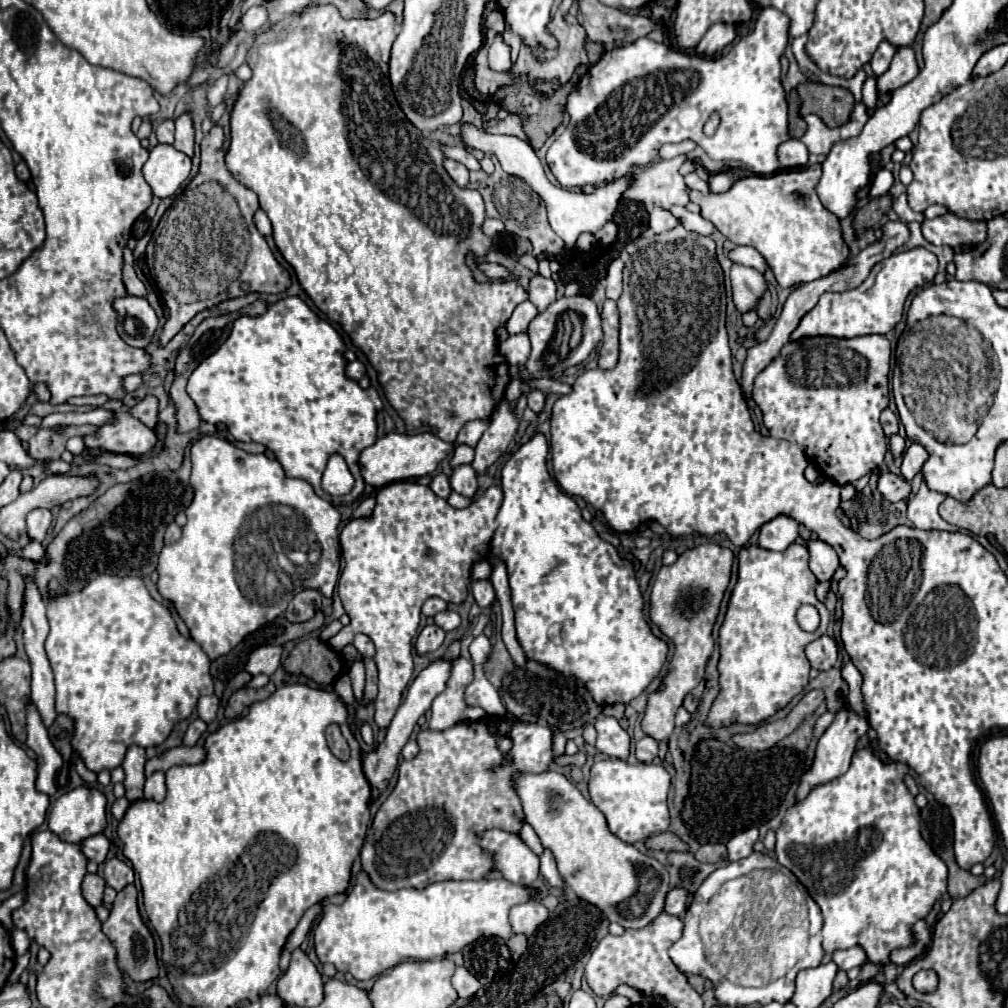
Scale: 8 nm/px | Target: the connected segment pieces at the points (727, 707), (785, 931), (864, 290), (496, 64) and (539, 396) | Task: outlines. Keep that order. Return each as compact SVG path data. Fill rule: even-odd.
M790 544L782 552L760 546L740 550L738 582L720 626L720 694L708 714L708 724L760 724L806 688L810 662L804 648L826 632L830 620L826 606L814 594L816 584L818 580L808 568L808 550L802 544ZM802 604L818 608L820 626L816 632L804 632L798 626L796 610Z
M752 852L750 856L738 862L728 862L726 866L716 868L694 892L692 902L684 914L684 932L680 940L676 940L668 950L670 960L684 974L700 974L702 978L708 978L713 984L715 997L722 1005L743 1007L754 1002L768 1004L774 1000L780 1004L786 1004L794 994L796 974L804 968L818 966L824 956L824 950L820 946L822 942L820 940L820 926L822 926L820 908L807 890L796 883L800 882L790 870L780 866L768 854L760 854L760 852Z
M912 248L906 252L892 254L878 262L862 286L846 292L826 292L818 304L804 314L798 328L790 334L790 342L810 336L834 336L834 338L856 338L866 334L888 334L904 314L904 302L918 284L928 284L938 272L938 260L926 248Z
M498 36L496 42L492 44L488 60L494 70L506 70L510 66L510 48L502 42L502 36Z
M530 390L528 392L528 408L532 408L534 412L540 412L544 408L544 392L542 390Z

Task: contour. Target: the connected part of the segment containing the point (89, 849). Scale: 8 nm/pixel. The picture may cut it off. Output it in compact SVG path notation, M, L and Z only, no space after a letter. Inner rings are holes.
M94 834L82 842L82 850L84 850L86 858L96 864L102 864L106 860L108 848L110 848L110 842L104 834Z

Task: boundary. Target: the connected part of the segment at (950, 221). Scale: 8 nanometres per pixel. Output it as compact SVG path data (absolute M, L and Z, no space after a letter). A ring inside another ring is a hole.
M948 212L944 216L924 220L922 234L934 246L942 246L942 244L976 246L978 242L982 242L982 238L986 238L986 222L958 218L958 216Z

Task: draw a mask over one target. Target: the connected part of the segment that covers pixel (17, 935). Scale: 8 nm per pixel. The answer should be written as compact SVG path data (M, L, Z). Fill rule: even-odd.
M12 930L12 946L16 948L16 952L28 952L28 946L30 946L30 940L26 936L26 932L22 930Z

